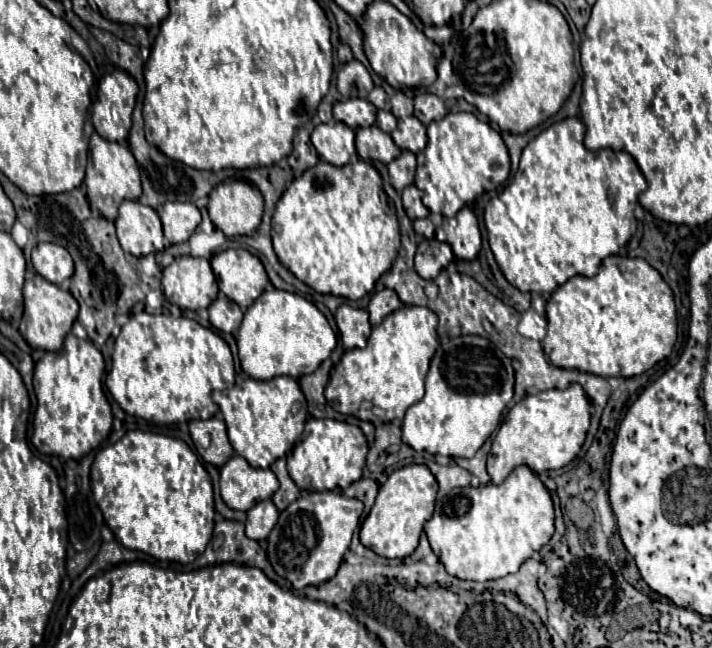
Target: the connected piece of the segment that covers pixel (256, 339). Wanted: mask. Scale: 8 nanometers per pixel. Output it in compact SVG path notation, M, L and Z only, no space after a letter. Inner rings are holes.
M277 288L265 290L249 306L237 332L241 368L245 374L257 380L275 378L277 374L289 374L291 378L311 374L321 366L323 360L329 358L335 344L335 332L313 302L299 294Z

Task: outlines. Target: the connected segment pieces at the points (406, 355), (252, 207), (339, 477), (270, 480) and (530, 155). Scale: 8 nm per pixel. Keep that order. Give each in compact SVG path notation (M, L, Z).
M401 306L379 326L373 326L365 348L343 354L331 372L325 398L337 412L373 424L403 420L405 410L425 394L425 374L437 346L437 314L423 306Z
M225 180L209 194L211 222L225 236L249 236L263 216L263 194L245 180Z
M309 418L301 440L287 456L287 470L301 490L345 490L361 478L365 456L367 438L359 426L331 418Z
M239 454L221 466L221 496L233 510L247 512L253 504L271 498L277 486L279 482L271 470L253 468Z
M575 116L575 118L565 118L561 122L555 122L548 128L544 129L537 138L533 138L523 154L521 154L521 162L519 162L519 170L515 172L513 182L499 194L495 196L487 206L485 206L485 228L489 232L489 246L495 254L495 260L501 268L501 272L505 274L505 278L517 286L521 292L529 292L531 294L550 294L559 288L561 284L565 284L569 278L573 276L595 276L599 264L603 262L603 258L617 254L621 246L625 246L629 242L629 238L633 236L635 228L637 228L637 220L633 214L633 208L637 205L637 196L647 189L647 181L643 176L638 165L635 164L633 156L625 150L603 150L603 152L593 152L587 150L583 146L583 134L585 134L585 126L583 122Z

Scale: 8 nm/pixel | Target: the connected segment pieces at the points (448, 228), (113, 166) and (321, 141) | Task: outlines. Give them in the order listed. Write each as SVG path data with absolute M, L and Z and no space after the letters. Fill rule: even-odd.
M465 206L457 216L445 218L436 229L435 239L451 244L457 258L473 260L481 250L481 232L473 210Z
M93 134L91 136L91 162L89 162L87 174L85 174L85 188L87 188L87 198L89 198L91 206L95 206L105 218L115 220L117 206L125 198L139 198L139 194L141 194L139 170L137 170L137 162L135 162L131 150L125 144L109 142L109 140L101 138L99 134Z
M343 122L319 124L311 134L311 142L317 148L319 156L333 166L345 166L357 154L355 130Z

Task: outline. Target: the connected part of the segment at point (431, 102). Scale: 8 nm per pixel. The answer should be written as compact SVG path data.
M419 92L415 96L415 116L427 126L433 120L439 120L447 114L443 100L431 92Z

